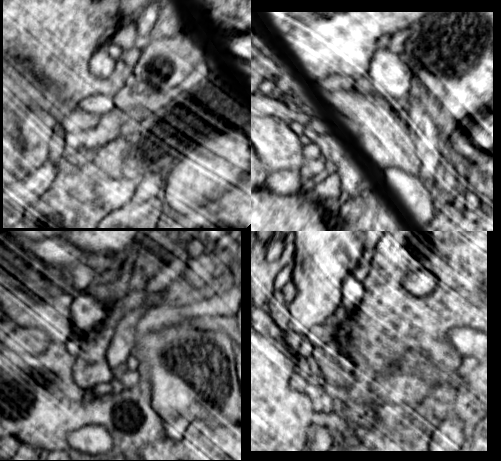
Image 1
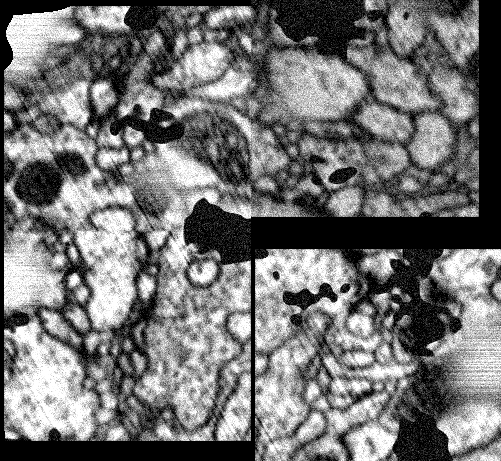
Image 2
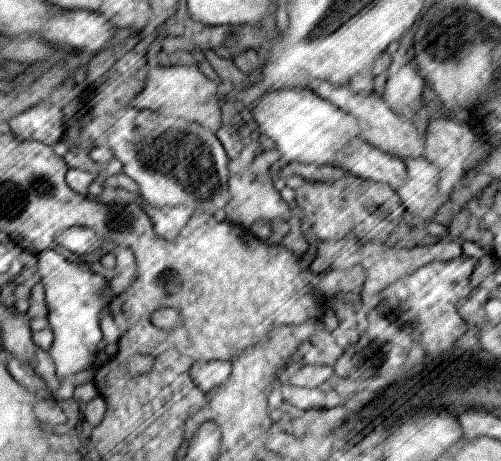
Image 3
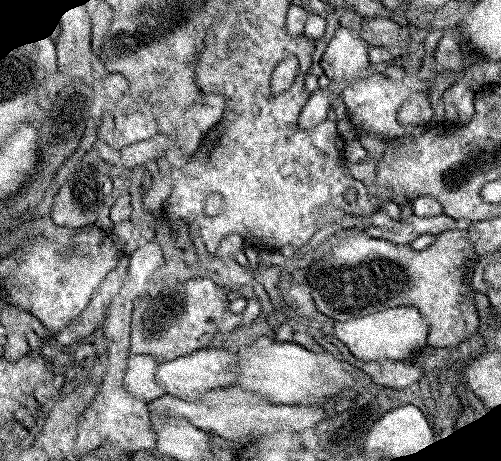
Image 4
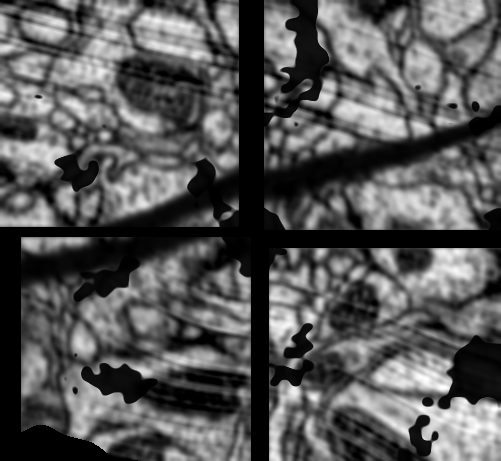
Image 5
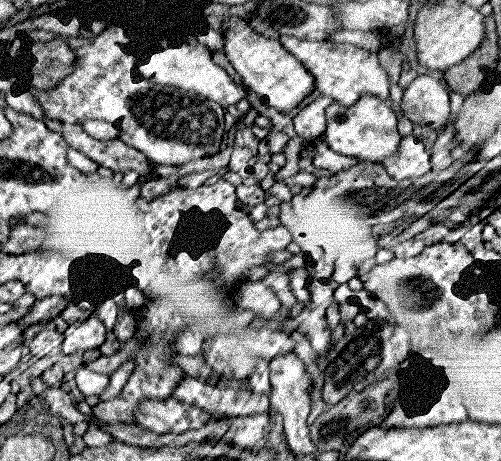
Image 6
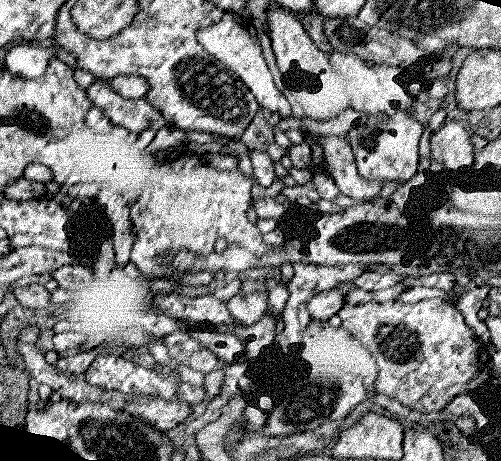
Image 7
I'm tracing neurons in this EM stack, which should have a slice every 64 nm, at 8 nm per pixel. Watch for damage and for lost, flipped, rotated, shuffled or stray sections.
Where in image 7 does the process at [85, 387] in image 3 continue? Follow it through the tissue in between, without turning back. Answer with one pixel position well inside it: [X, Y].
[69, 340]

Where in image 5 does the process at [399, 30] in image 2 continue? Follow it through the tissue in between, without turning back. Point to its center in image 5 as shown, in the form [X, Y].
[422, 66]

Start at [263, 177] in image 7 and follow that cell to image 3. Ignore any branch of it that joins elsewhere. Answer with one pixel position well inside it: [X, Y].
[227, 134]

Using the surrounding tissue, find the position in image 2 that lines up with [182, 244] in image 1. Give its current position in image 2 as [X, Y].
[183, 31]

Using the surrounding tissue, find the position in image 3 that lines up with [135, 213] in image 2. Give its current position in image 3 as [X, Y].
[103, 233]

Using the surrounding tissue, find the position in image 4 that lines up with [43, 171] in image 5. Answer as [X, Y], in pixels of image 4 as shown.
[406, 152]

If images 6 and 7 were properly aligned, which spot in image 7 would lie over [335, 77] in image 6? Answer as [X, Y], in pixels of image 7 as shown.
[377, 103]

